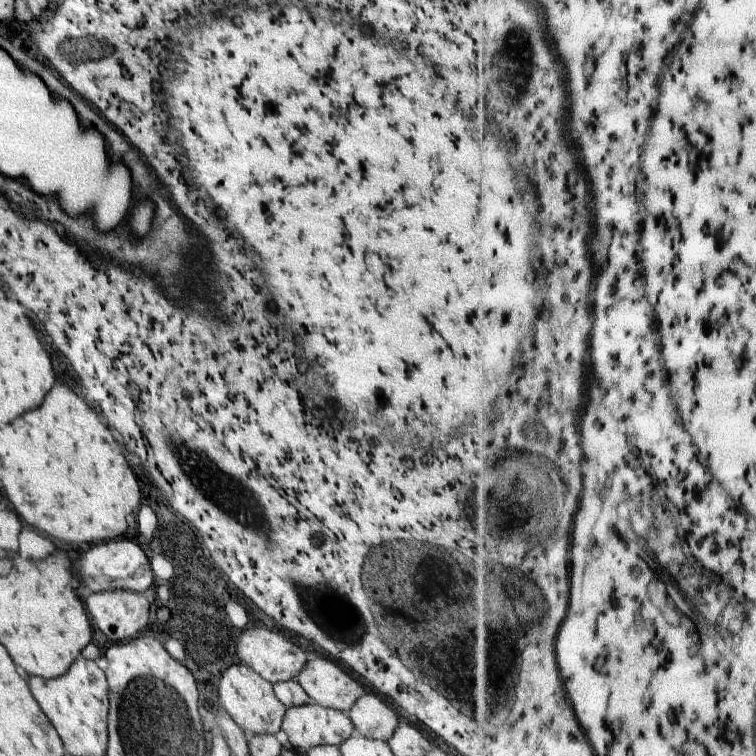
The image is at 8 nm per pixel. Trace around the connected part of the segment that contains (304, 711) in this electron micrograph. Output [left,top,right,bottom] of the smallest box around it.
[281,702,356,752]

